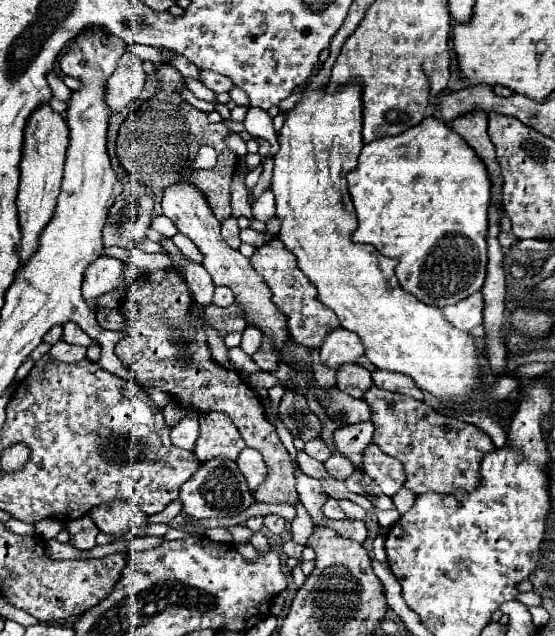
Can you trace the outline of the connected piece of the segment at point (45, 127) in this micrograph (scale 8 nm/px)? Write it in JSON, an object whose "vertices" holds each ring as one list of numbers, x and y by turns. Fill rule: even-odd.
{"vertices":[[49,103,39,105,25,127,25,139,23,139,23,151,21,151,21,177,19,177,19,191,17,191,17,209,19,209,19,225,21,225,21,243,19,243,19,257,21,263,33,255,37,249,37,237,41,229,51,221,55,203,61,191,61,179,63,179,63,163,65,163,65,151,67,151,67,123,61,113,55,113]]}

